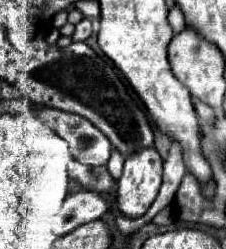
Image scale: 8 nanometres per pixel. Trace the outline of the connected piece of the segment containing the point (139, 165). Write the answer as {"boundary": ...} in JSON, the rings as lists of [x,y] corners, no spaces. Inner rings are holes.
{"boundary":[[[144,147],[140,151],[134,151],[126,157],[124,173],[118,181],[118,209],[126,217],[140,217],[146,213],[146,209],[156,199],[160,185],[162,185],[162,157],[156,151],[156,147]]]}

